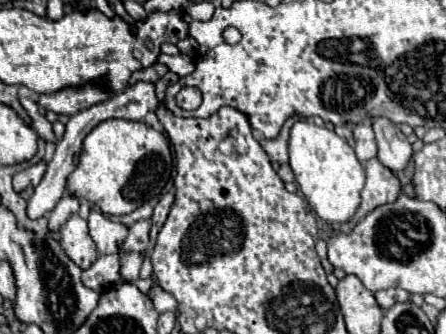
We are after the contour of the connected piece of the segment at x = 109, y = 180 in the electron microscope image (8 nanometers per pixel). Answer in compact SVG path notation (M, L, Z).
M108 119L84 139L78 167L68 177L68 191L96 203L106 215L126 215L162 195L172 177L174 161L166 137L144 121Z

